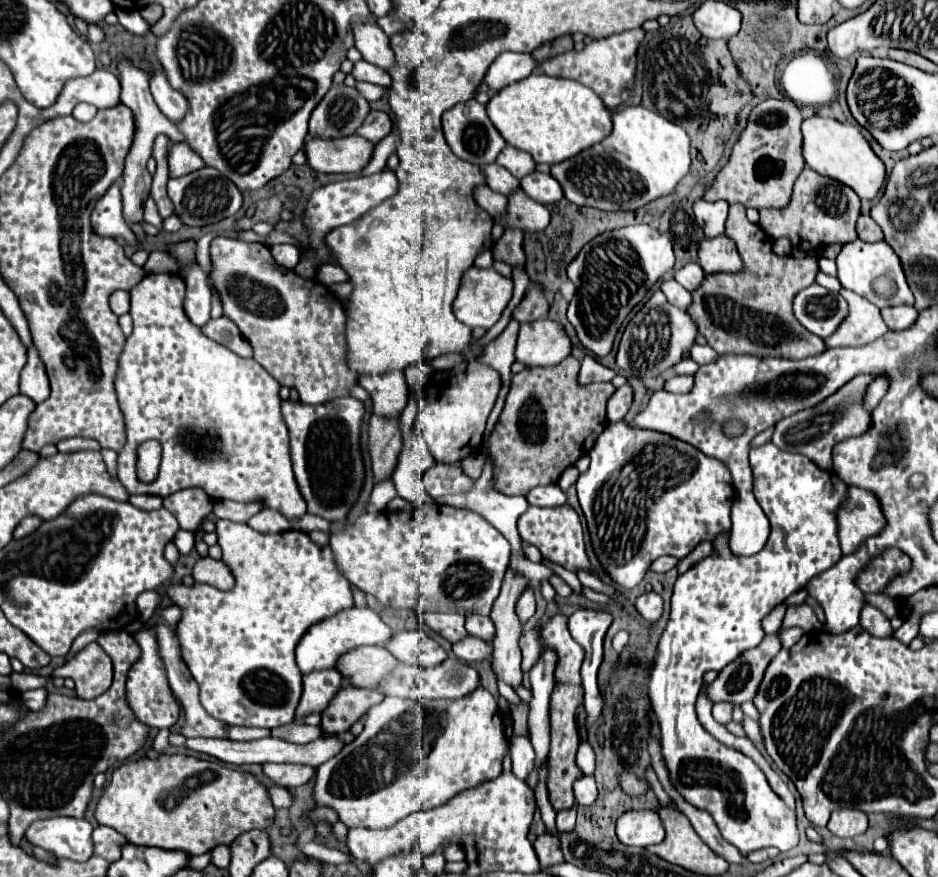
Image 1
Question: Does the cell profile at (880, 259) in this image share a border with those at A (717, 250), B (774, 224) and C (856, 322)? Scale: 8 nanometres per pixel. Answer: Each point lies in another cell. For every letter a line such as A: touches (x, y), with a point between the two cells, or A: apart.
A: apart
B: touches (849, 241)
C: touches (862, 297)

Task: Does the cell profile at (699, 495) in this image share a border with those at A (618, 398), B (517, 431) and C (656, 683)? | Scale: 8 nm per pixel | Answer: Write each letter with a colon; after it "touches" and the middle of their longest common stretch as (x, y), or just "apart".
A: touches (614, 422)
B: touches (597, 438)
C: touches (719, 535)

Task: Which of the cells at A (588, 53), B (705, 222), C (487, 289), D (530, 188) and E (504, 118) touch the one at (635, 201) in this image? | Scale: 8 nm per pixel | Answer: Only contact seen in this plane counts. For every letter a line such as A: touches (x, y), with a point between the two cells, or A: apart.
A: touches (618, 107)
B: apart
C: apart
D: touches (559, 184)
E: touches (591, 145)

